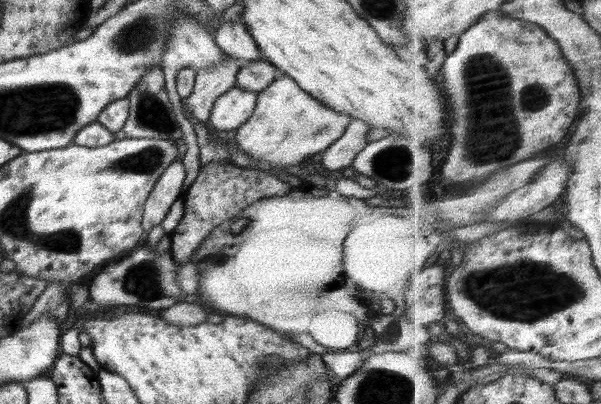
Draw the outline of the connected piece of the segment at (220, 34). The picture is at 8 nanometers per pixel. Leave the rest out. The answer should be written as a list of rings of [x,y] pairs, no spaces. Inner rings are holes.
[[[241,19],[222,22],[214,33],[214,41],[228,58],[236,59],[240,67],[252,60],[260,60],[256,42]]]

